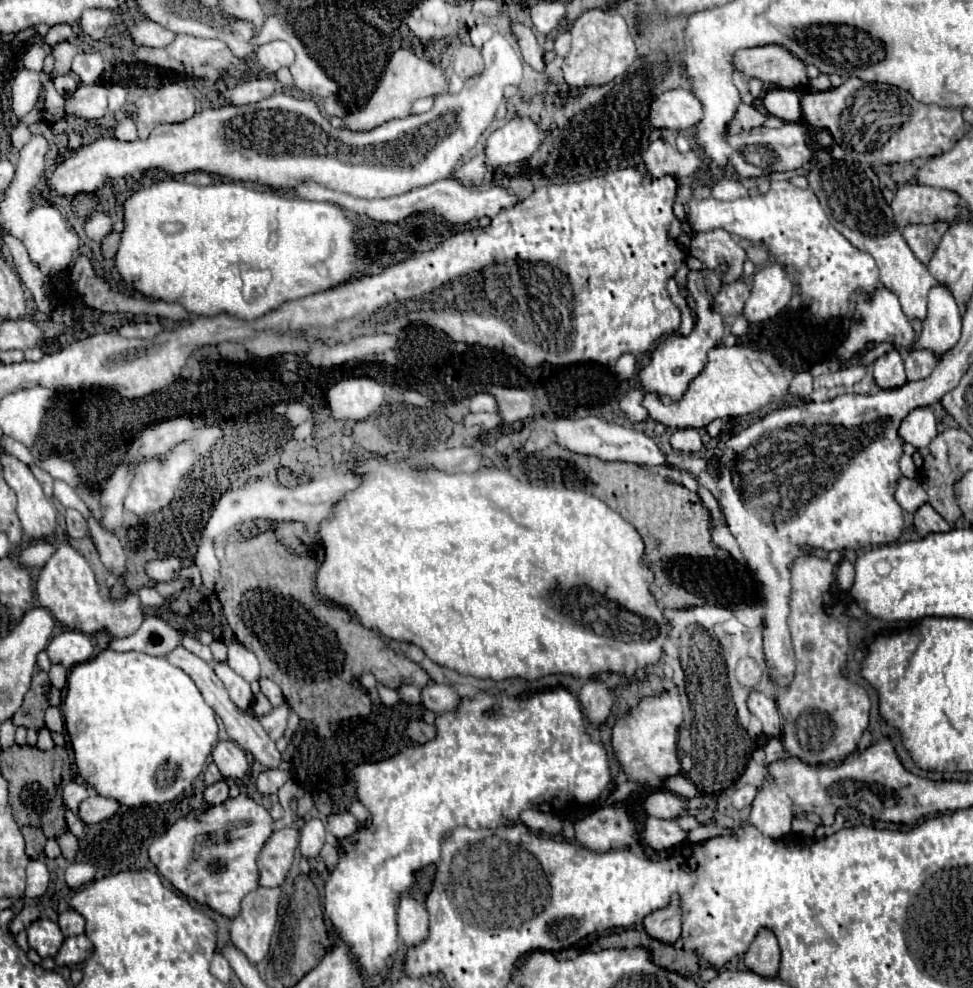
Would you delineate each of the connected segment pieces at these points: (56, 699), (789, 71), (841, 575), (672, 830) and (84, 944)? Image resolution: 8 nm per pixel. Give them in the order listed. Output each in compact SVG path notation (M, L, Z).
M36 670L32 676L32 686L24 698L24 704L20 710L12 716L16 726L26 726L26 728L36 728L40 730L44 726L44 712L48 706L60 706L62 692L54 688L48 680L48 674L42 670Z
M782 46L746 48L734 54L734 70L740 70L746 80L758 78L766 88L800 90L806 86L806 64L794 58Z
M842 560L836 568L836 588L846 592L846 590L850 590L852 582L854 582L854 566L852 566L852 562Z
M648 816L644 822L642 838L648 846L654 850L668 850L674 846L680 846L686 842L686 830L678 826L676 820L660 820L654 816Z
M80 934L80 936L72 936L72 938L66 938L62 948L58 950L54 962L58 966L70 966L70 964L80 964L84 962L88 956L92 954L92 944L90 940Z

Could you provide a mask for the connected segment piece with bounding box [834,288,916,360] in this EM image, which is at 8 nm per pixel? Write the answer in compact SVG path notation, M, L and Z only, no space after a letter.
M876 288L876 292L870 296L870 302L868 302L868 294L864 294L864 292L856 292L854 294L854 302L856 302L856 314L858 314L860 322L852 322L848 340L834 354L836 360L850 358L850 354L854 354L856 350L860 350L866 342L876 342L876 344L892 342L892 344L904 346L908 350L914 348L916 334L914 334L914 328L910 324L910 318L900 308L900 302L898 302L896 294L892 294L888 288Z

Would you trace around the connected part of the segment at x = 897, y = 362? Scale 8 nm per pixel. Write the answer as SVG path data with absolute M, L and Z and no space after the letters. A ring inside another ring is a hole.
M890 350L874 362L874 380L880 388L898 388L906 382L904 362L898 350Z

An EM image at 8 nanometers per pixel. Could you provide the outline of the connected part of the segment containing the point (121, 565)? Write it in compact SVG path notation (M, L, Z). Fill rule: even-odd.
M90 520L90 536L92 536L92 542L94 542L104 566L108 570L114 570L116 576L124 574L126 572L126 552L124 552L120 538L110 530L100 528L92 520Z

